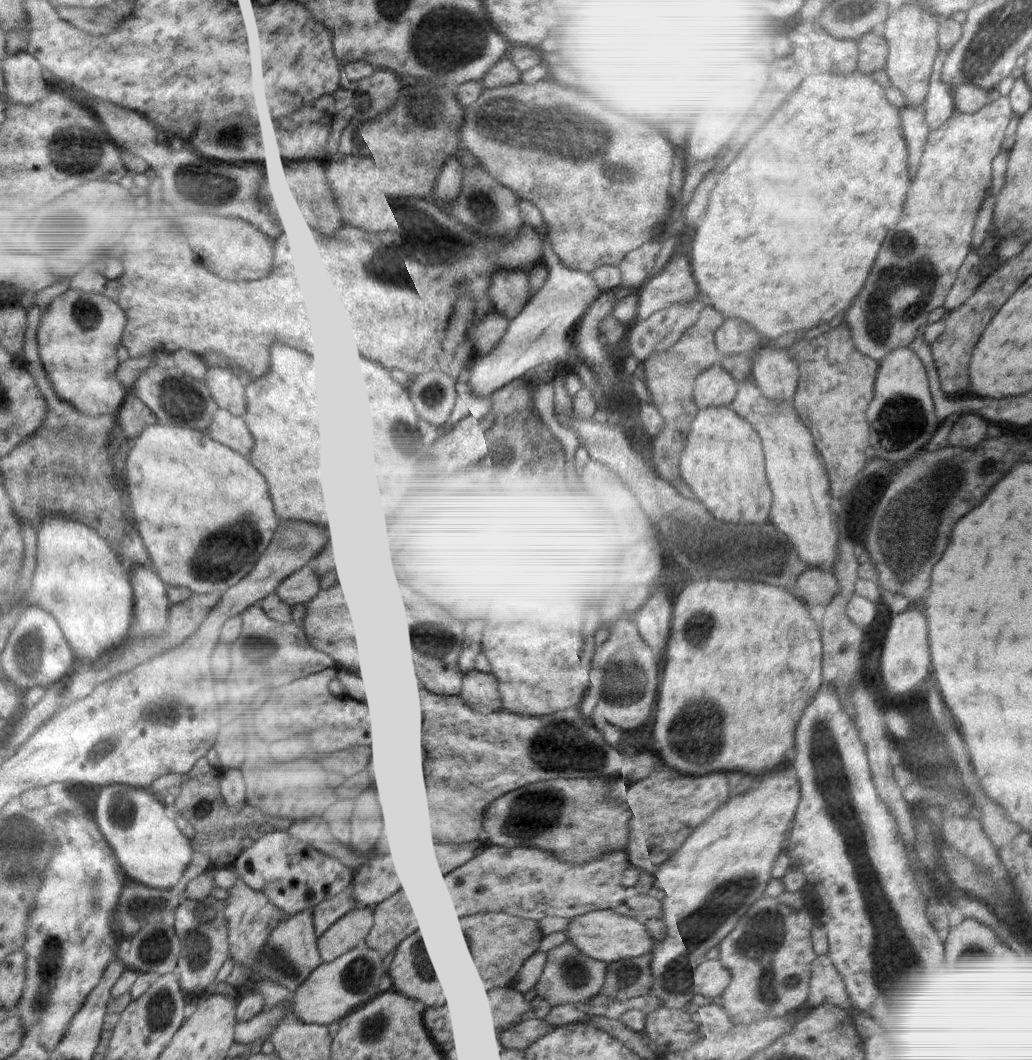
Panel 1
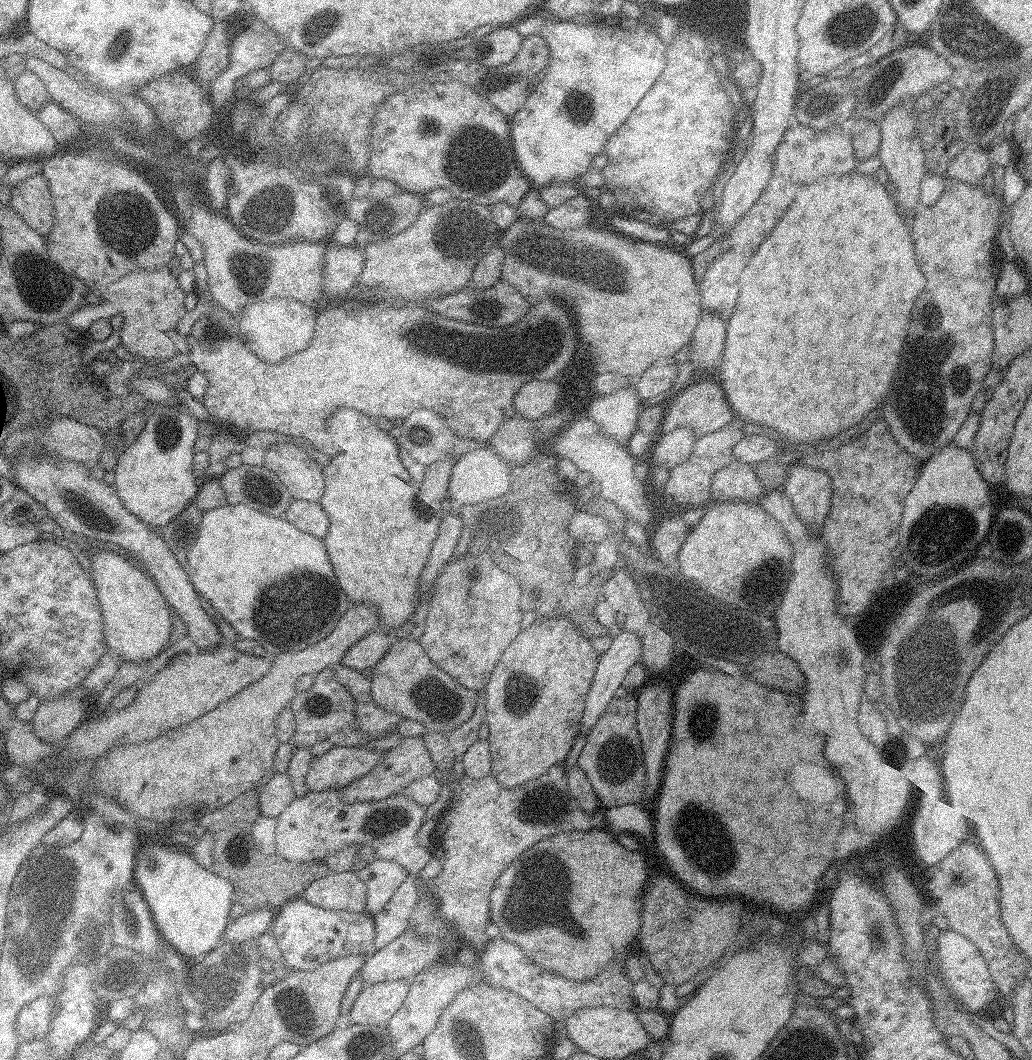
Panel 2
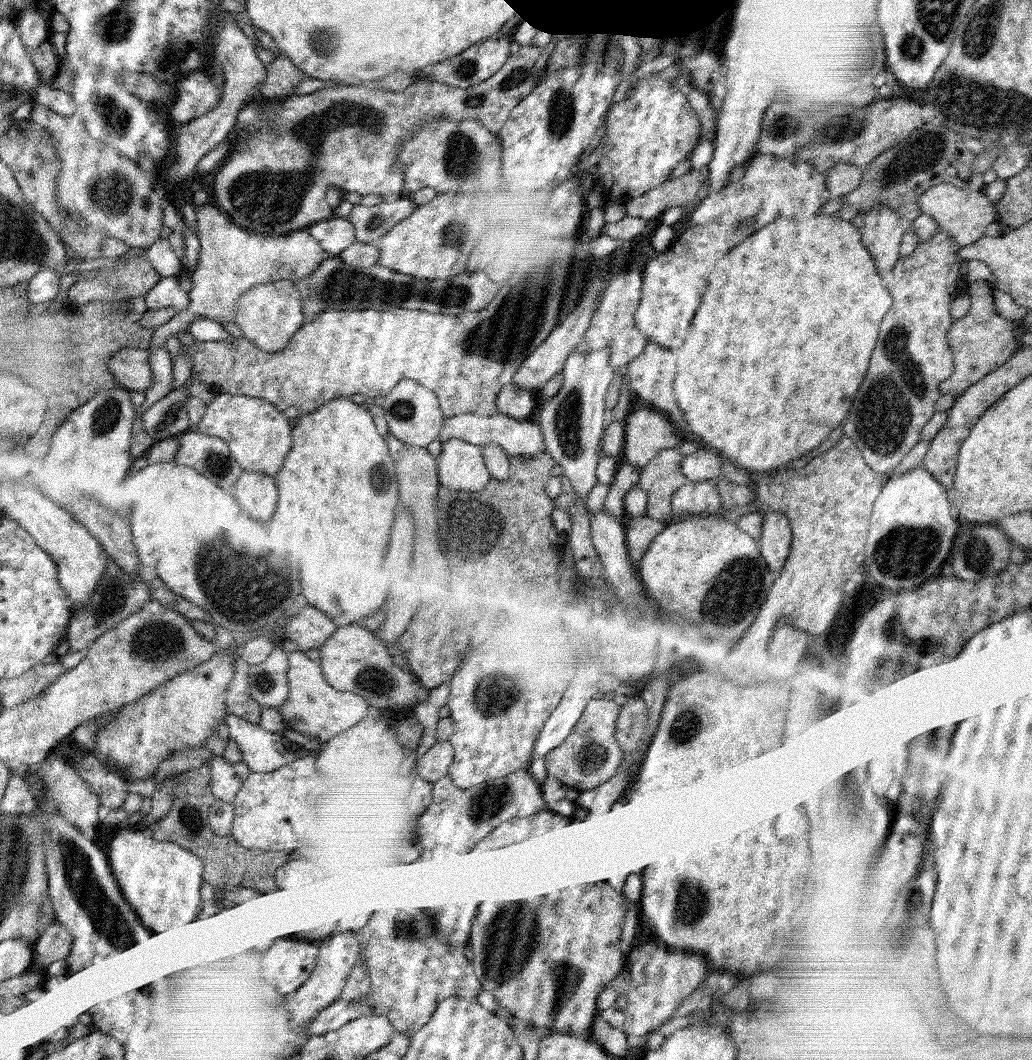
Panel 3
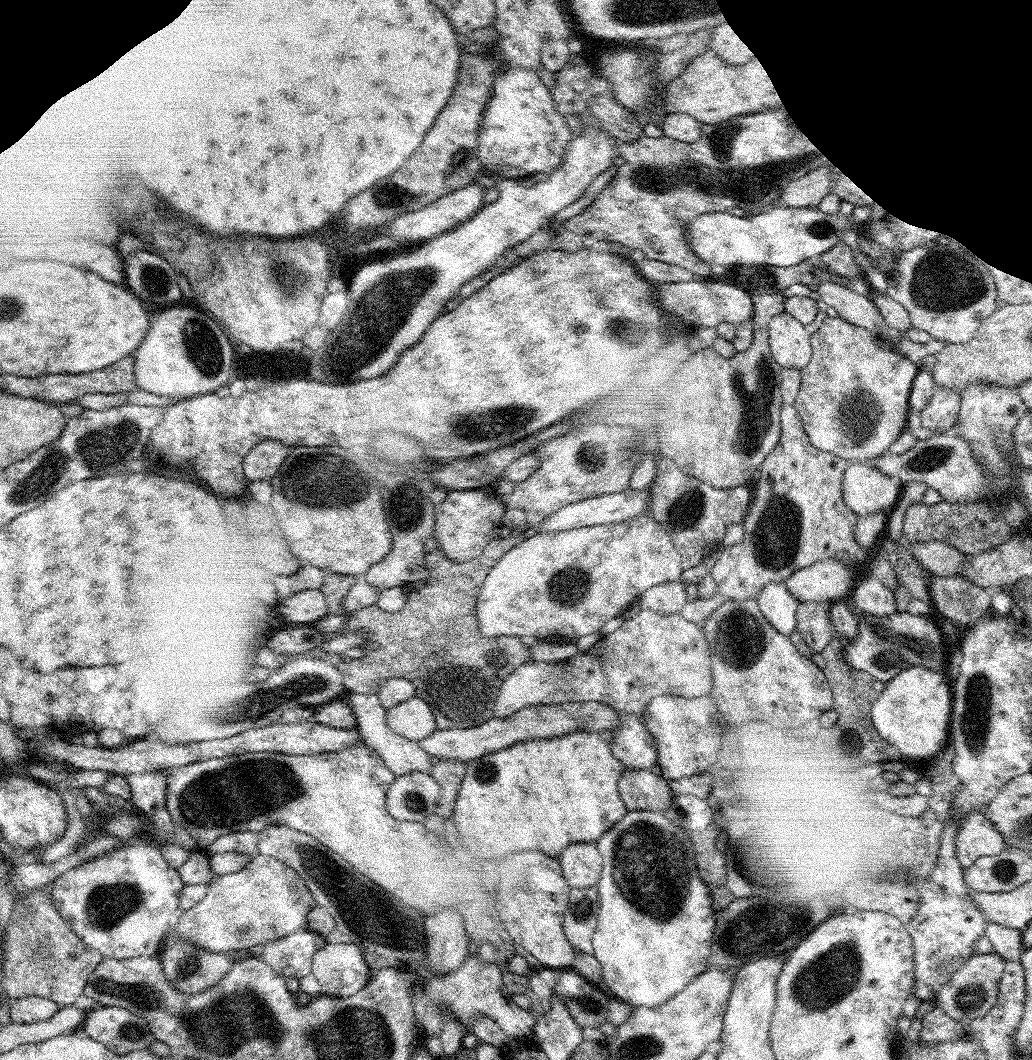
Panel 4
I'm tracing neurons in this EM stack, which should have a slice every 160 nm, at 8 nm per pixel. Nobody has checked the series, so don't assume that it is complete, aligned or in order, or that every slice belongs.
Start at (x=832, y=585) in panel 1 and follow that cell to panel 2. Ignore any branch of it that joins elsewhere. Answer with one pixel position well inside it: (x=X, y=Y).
(x=775, y=671)

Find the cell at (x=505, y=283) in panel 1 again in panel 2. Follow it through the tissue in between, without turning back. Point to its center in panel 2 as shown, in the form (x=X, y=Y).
(x=541, y=398)

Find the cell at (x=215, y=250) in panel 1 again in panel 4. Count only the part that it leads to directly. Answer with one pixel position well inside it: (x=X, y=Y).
(x=447, y=939)

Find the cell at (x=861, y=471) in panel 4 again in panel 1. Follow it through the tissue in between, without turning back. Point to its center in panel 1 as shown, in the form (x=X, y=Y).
(x=353, y=930)

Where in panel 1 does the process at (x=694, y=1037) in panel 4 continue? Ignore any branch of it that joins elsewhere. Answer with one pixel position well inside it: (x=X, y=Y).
(x=76, y=340)

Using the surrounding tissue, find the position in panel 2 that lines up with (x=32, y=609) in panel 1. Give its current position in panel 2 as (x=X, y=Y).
(x=91, y=644)

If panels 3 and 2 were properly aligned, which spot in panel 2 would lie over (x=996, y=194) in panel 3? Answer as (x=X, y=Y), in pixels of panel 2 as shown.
(x=1010, y=153)

